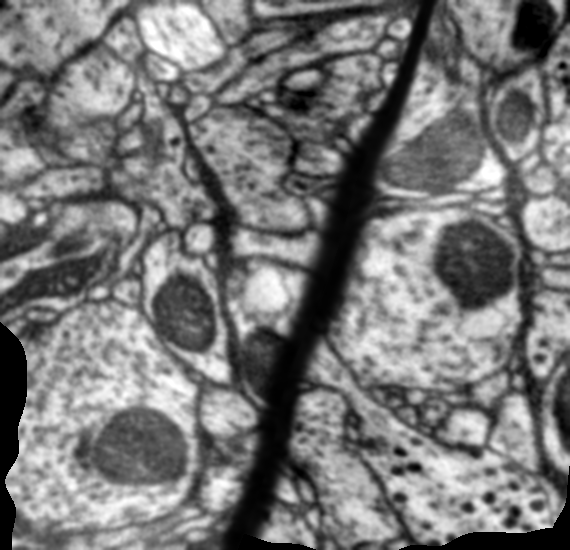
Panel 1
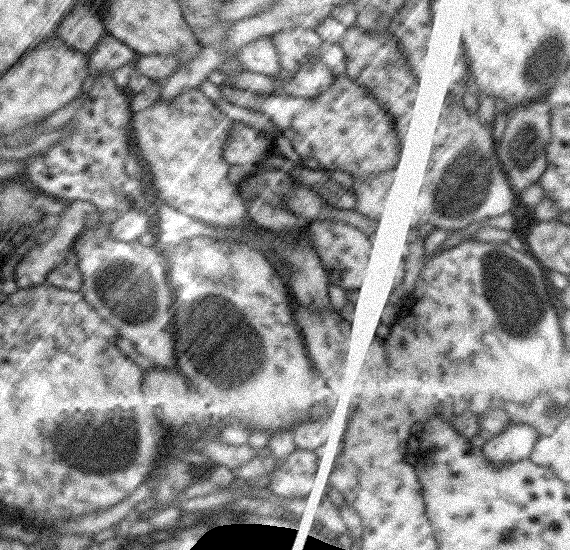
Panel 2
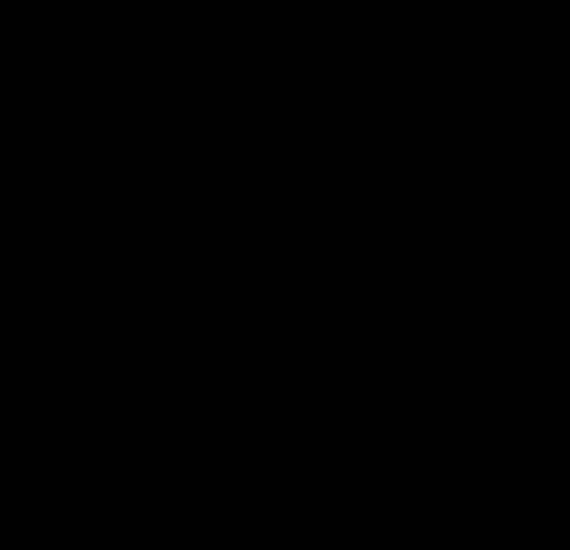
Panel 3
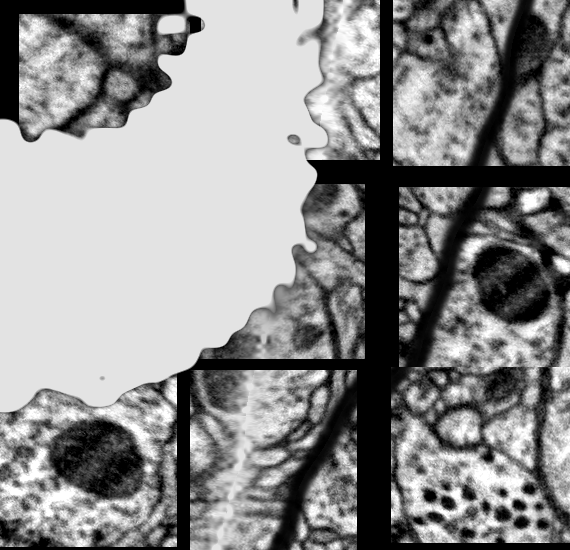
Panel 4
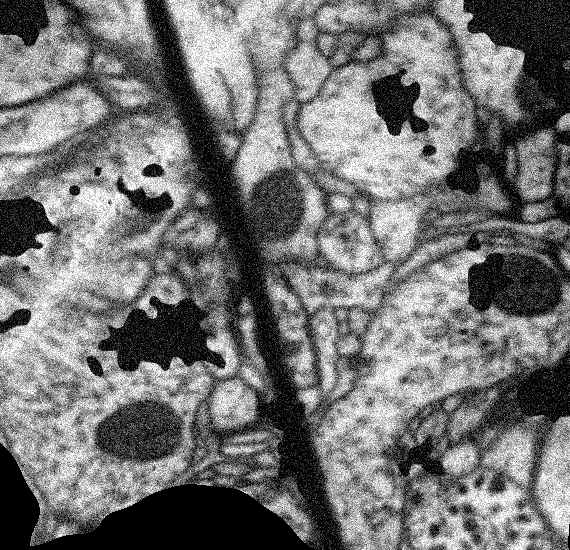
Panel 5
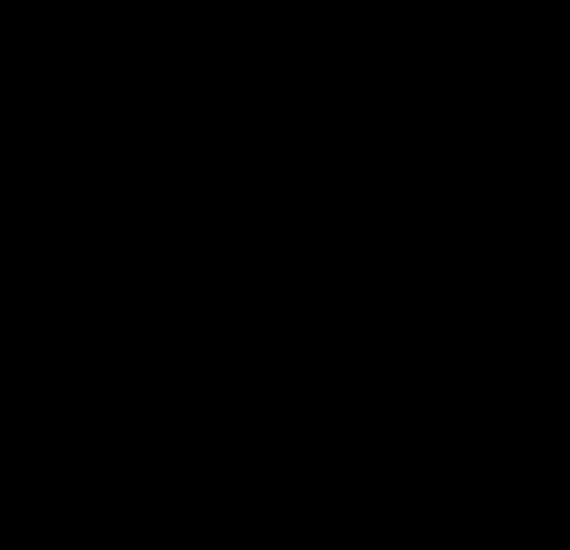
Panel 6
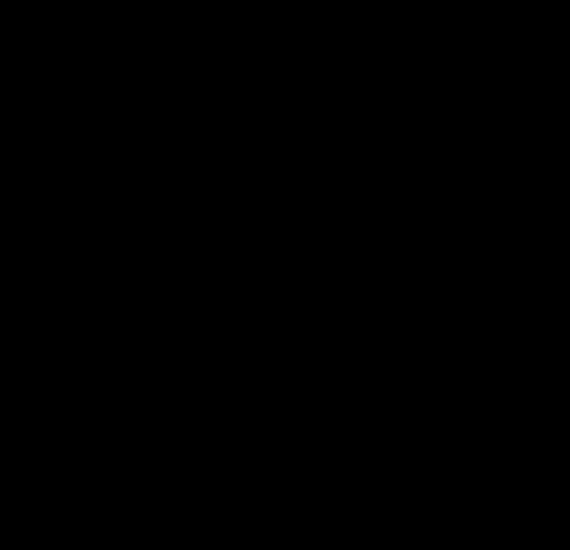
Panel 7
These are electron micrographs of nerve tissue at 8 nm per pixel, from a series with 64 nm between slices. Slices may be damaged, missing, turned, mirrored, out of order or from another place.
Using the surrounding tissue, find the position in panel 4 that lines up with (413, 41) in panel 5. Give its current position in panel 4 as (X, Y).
(465, 35)

